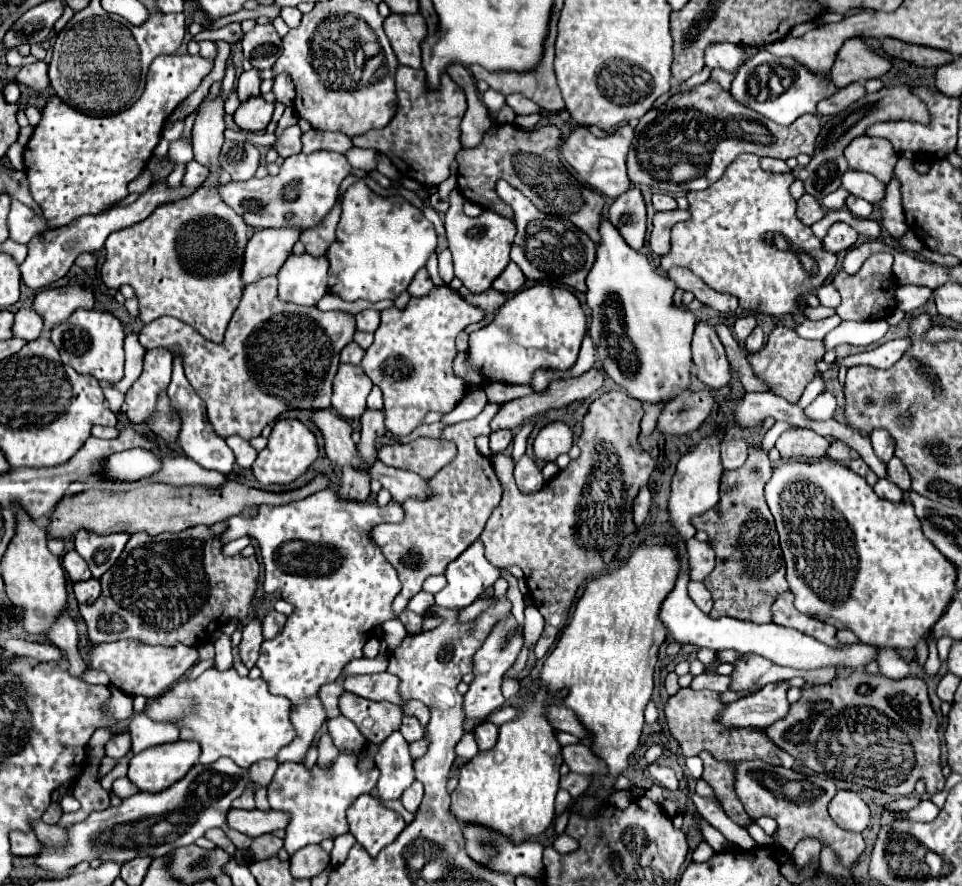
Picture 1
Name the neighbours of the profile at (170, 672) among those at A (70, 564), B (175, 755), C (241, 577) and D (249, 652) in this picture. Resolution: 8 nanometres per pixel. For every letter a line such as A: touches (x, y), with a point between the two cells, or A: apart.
A: apart
B: apart
C: touches (145, 644)
D: apart

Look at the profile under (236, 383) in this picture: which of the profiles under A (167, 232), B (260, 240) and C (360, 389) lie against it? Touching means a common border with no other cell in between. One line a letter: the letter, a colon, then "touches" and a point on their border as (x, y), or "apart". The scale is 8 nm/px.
A: touches (195, 329)
B: touches (260, 280)
C: touches (332, 385)

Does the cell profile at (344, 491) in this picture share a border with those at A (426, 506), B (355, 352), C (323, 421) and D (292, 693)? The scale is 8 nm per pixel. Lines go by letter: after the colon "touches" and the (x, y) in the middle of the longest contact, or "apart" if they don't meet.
A: apart
B: apart
C: touches (350, 465)
D: touches (349, 500)

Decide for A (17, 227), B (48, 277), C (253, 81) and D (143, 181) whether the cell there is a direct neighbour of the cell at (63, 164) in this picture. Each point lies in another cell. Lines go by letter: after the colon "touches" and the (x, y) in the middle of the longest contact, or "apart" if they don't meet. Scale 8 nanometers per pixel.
A: touches (46, 220)
B: touches (81, 215)
C: apart
D: touches (134, 178)

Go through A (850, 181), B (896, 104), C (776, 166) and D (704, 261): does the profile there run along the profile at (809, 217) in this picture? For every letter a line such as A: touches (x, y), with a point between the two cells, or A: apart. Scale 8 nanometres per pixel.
A: apart
B: touches (812, 196)
C: apart
D: touches (797, 216)

